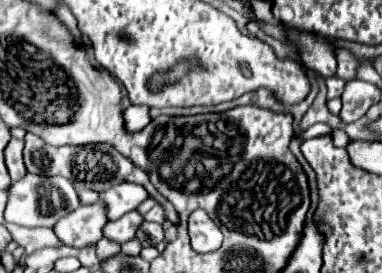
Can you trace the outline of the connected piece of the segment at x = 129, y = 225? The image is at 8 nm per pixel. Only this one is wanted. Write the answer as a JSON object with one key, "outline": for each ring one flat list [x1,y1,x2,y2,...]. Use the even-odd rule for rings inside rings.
{"outline":[[134,210,134,212,128,212,126,216,118,218,116,222,108,222,104,226,104,236,112,242,118,242,118,244,124,244,128,240,134,238,136,230,138,230,138,224,142,224,142,216]]}

